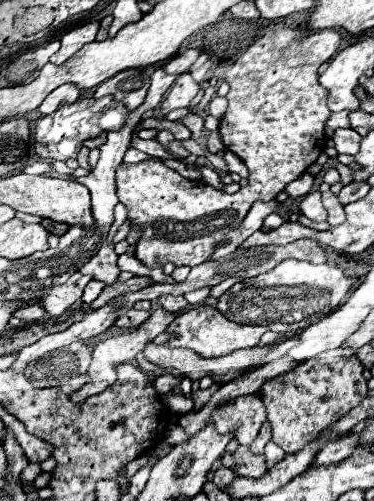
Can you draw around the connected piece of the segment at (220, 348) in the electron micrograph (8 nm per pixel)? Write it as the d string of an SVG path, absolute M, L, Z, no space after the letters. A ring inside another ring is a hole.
M196 306L196 308L186 310L180 316L176 316L174 322L168 326L168 332L172 332L168 346L190 348L196 354L200 354L202 358L216 358L216 356L226 356L232 350L260 346L260 338L266 330L268 330L266 326L258 326L258 324L236 324L236 322L224 318L216 308Z

